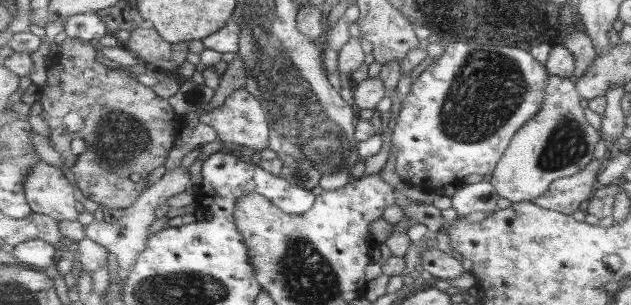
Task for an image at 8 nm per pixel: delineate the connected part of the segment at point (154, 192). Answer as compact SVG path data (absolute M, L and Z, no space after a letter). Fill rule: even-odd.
M179 166L174 170L167 170L161 179L139 195L136 203L126 209L124 211L125 215L122 215L116 223L110 223L106 220L99 222L93 220L86 225L87 237L102 244L109 252L114 254L118 261L119 268L122 268L122 272L127 274L127 276L130 274L135 264L137 264L137 257L147 249L150 236L152 235L150 233L150 226L158 219L157 214L155 214L157 207L167 204L169 198L173 198L173 196L177 196L177 194L189 190L191 176L188 170L189 169Z

